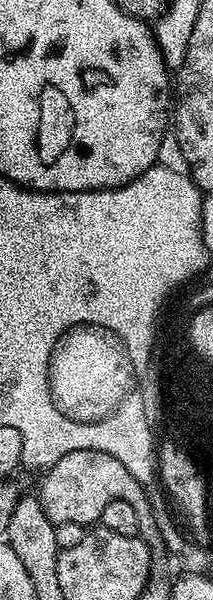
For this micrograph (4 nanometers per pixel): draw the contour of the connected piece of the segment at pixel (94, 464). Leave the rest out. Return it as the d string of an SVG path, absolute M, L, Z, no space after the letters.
M73 450L46 469L42 476L37 495L45 514L54 525L77 523L87 526L87 508L91 508L91 496L117 496L129 502L129 506L141 514L149 508L149 494L141 482L137 482L137 478L133 478L133 474L129 474L129 470L125 470L125 466L121 466L113 454L105 454L101 450Z

